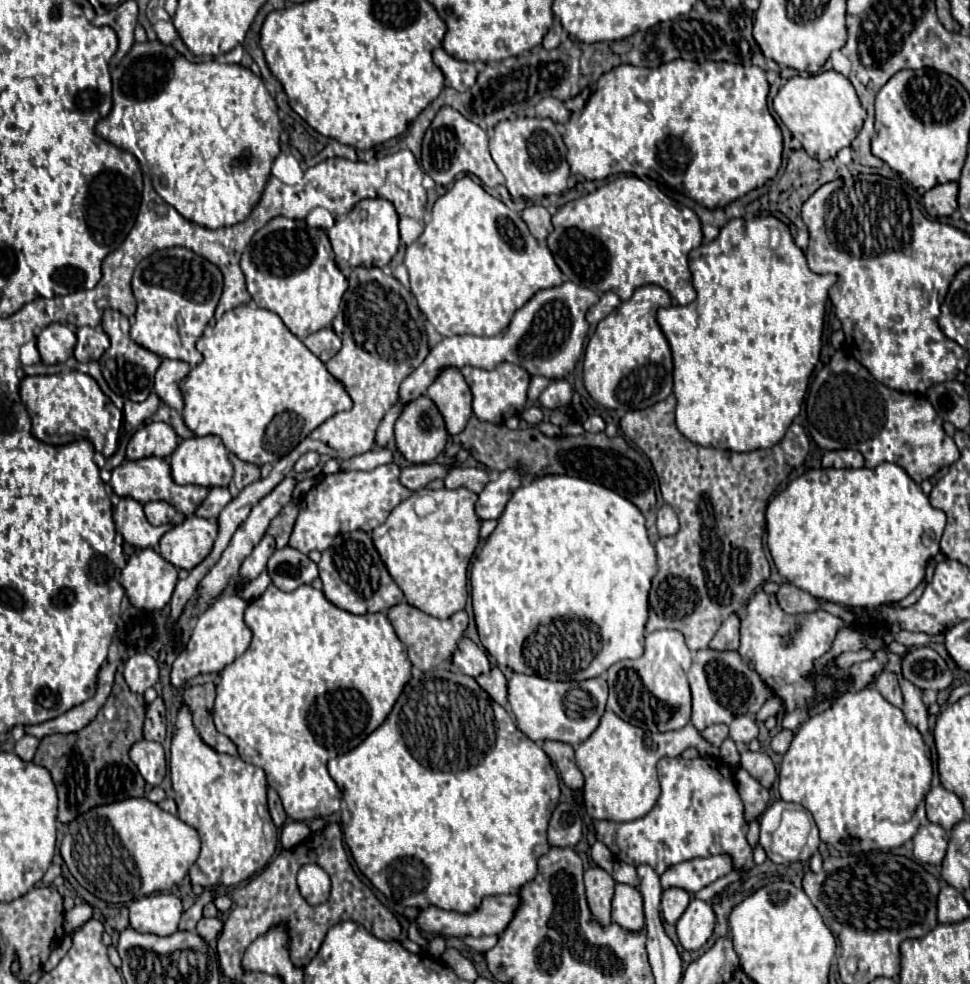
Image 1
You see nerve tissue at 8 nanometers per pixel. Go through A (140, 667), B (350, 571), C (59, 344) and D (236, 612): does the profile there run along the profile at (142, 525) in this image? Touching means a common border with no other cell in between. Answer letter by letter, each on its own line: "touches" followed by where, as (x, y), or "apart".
A: apart
B: apart
C: apart
D: apart

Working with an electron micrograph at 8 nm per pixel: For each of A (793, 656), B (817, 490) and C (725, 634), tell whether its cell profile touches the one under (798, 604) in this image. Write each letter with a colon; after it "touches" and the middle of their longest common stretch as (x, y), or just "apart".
A: touches (790, 613)
B: touches (803, 589)
C: apart

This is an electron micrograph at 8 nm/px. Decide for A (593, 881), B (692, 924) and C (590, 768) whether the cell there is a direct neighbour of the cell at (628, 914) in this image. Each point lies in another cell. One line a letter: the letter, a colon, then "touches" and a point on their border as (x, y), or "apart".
A: touches (611, 903)
B: apart
C: apart

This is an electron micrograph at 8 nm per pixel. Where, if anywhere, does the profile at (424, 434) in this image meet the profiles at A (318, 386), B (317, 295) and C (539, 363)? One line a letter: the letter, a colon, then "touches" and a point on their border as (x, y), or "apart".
A: apart
B: apart
C: touches (414, 399)

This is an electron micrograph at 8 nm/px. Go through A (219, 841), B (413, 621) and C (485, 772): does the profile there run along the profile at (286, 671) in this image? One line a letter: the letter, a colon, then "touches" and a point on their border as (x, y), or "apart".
A: touches (255, 765)
B: touches (400, 640)
C: touches (379, 724)

